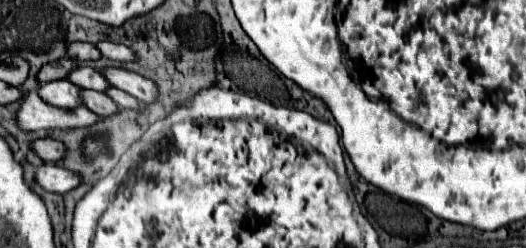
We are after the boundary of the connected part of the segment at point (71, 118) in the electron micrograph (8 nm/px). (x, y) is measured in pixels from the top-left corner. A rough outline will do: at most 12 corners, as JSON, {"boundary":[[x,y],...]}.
{"boundary":[[28,92],[16,112],[24,132],[40,128],[84,128],[98,116],[42,102]]}

